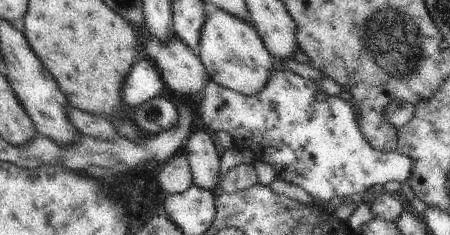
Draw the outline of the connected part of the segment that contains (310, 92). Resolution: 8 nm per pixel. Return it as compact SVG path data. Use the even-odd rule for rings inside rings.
M273 66L264 88L252 96L220 86L210 79L197 99L195 113L200 118L202 128L213 135L220 130L228 132L233 141L236 140L236 146L248 148L259 160L271 164L274 178L296 184L326 204L335 196L359 198L376 184L385 185L392 180L403 183L409 180L413 170L410 156L397 151L380 152L372 148L368 140L364 140L364 134L356 120L356 108L352 106L351 100L345 101L336 95L316 102L316 94L317 84L314 80L302 78L286 68Z

